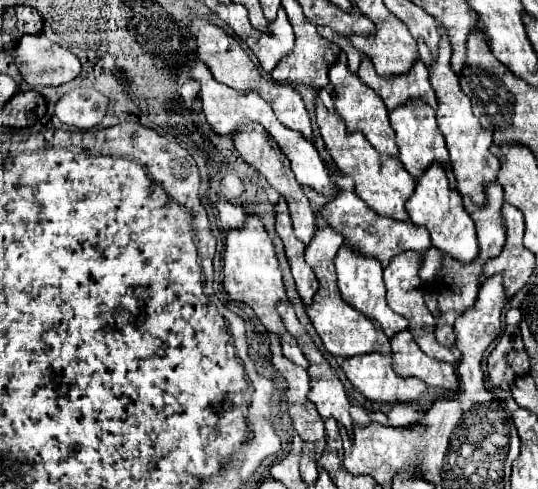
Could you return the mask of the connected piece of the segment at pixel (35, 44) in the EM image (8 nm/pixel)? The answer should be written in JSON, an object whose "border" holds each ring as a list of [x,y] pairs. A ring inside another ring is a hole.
{"border":[[[24,35],[16,49],[16,61],[30,85],[62,85],[80,75],[78,57],[44,35]]]}

